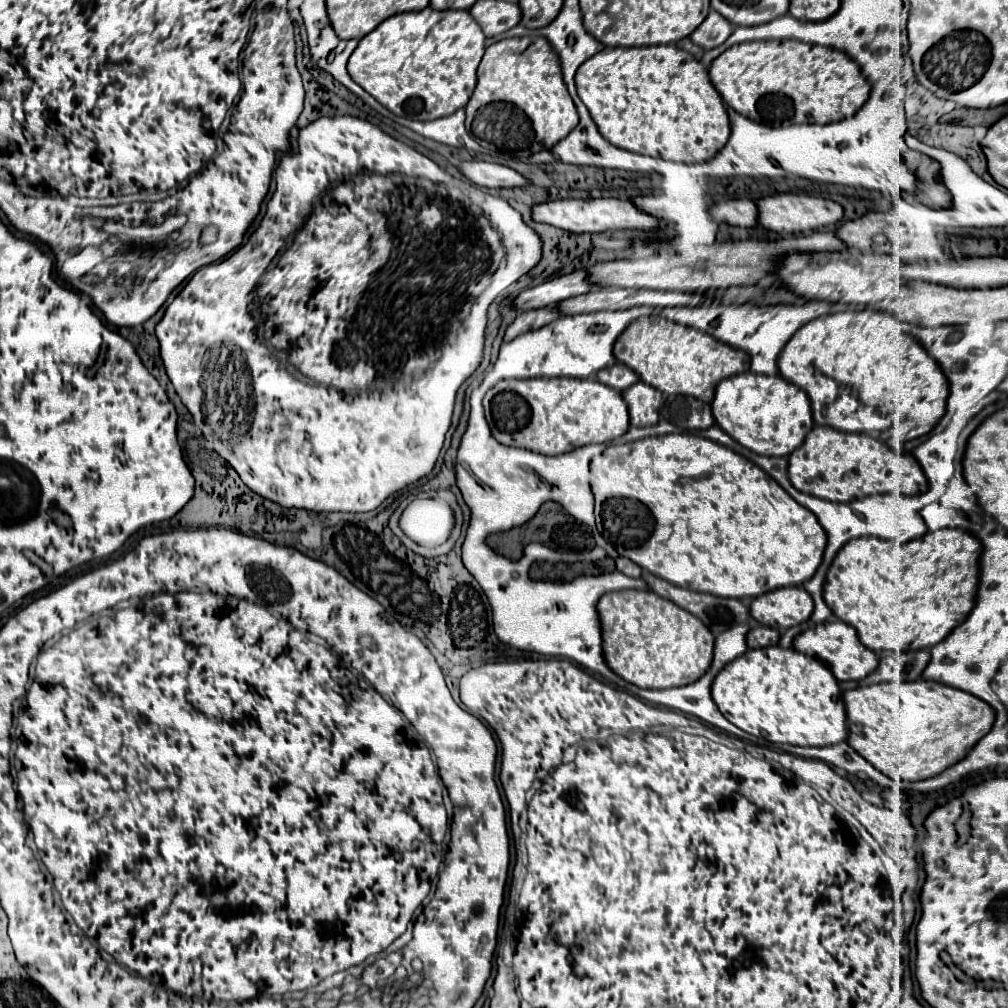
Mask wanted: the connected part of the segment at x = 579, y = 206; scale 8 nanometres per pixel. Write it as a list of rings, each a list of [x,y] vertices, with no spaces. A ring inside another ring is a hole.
[[[563,198],[553,202],[541,202],[531,208],[531,218],[535,222],[545,222],[569,232],[605,232],[605,230],[623,230],[623,228],[653,230],[659,224],[649,214],[637,210],[629,200],[617,200],[617,198],[589,198],[589,200]]]

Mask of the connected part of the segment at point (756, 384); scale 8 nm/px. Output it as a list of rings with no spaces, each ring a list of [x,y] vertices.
[[[743,372],[721,380],[711,402],[711,412],[717,426],[733,440],[763,456],[789,456],[803,444],[807,430],[813,428],[807,394],[781,376]]]

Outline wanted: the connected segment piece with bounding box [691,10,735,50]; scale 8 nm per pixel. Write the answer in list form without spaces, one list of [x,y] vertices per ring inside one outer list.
[[[715,10],[709,12],[709,16],[705,18],[705,22],[699,24],[699,28],[691,34],[691,40],[701,46],[703,50],[711,50],[717,48],[719,44],[723,44],[729,34],[733,32],[733,24],[729,20],[725,20],[723,16],[719,16]]]

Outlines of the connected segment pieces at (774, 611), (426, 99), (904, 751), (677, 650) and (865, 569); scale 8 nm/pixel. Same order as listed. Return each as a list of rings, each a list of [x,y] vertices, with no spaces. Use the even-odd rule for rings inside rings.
[[[785,586],[753,598],[749,612],[763,626],[787,630],[809,620],[813,600],[801,586]]]
[[[465,10],[403,12],[381,22],[353,50],[347,70],[379,104],[411,120],[435,120],[465,108],[485,52],[485,34]]]
[[[931,680],[881,682],[843,692],[847,744],[871,766],[899,782],[937,776],[957,764],[987,734],[993,710],[979,698]]]
[[[651,590],[607,592],[597,602],[603,658],[607,666],[639,688],[673,688],[695,682],[711,664],[713,634],[687,610]]]
[[[959,528],[927,532],[925,536],[907,544],[895,544],[891,540],[879,540],[873,536],[855,538],[849,540],[831,562],[823,584],[823,600],[839,620],[857,630],[859,640],[873,652],[929,648],[941,642],[973,610],[975,590],[979,584],[979,556],[979,540]]]

